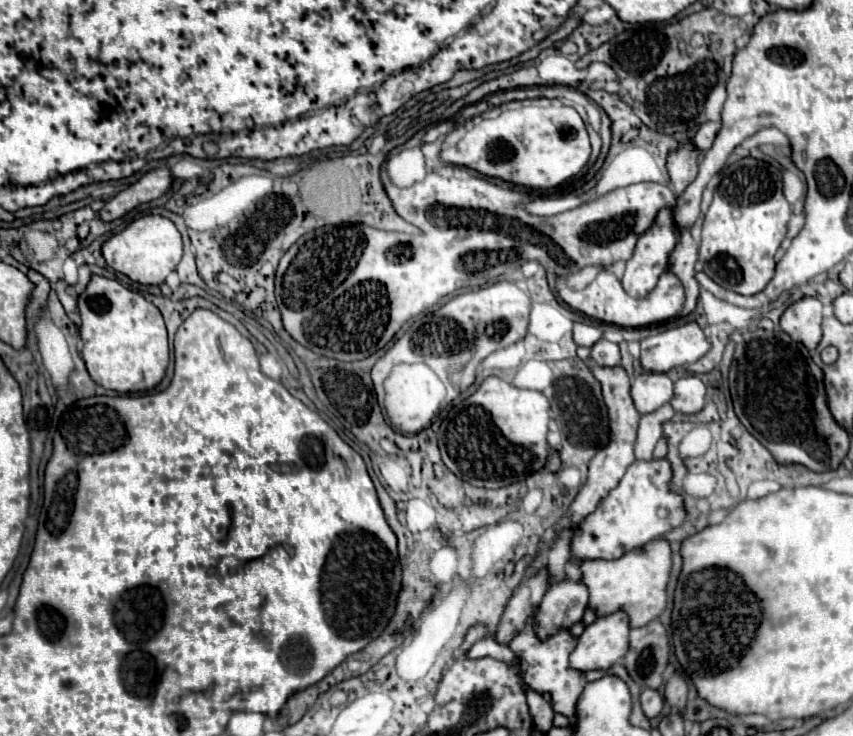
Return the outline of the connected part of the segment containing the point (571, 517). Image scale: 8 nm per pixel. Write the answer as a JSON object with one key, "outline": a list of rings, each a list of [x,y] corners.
{"outline":[[[600,366],[590,368],[592,374],[596,376],[596,380],[602,384],[602,394],[604,394],[604,402],[608,408],[608,428],[610,428],[610,442],[600,448],[596,452],[596,456],[590,460],[588,466],[588,482],[584,488],[580,488],[578,496],[574,498],[574,502],[570,504],[570,514],[566,518],[560,518],[556,524],[556,530],[562,530],[562,526],[578,526],[582,522],[582,518],[586,518],[590,512],[596,510],[598,502],[618,484],[618,480],[622,478],[622,474],[626,472],[626,468],[636,460],[634,458],[634,442],[636,442],[636,430],[638,430],[638,420],[640,414],[634,408],[634,402],[630,398],[630,378],[624,372],[622,366],[616,366],[614,370],[606,370]]]}

